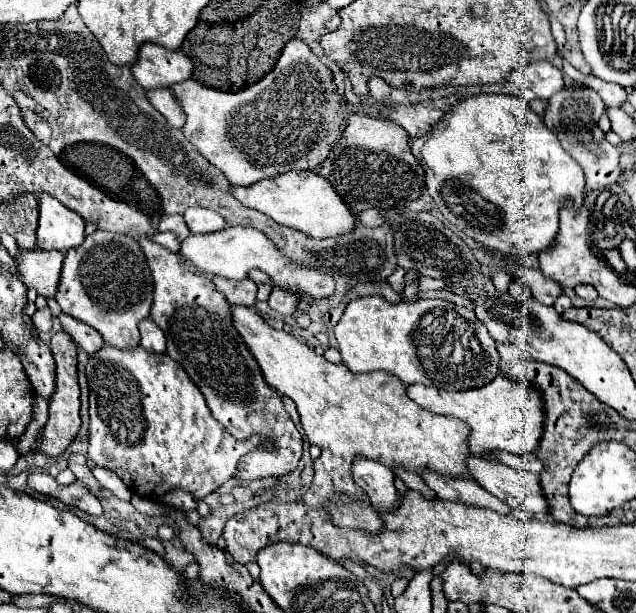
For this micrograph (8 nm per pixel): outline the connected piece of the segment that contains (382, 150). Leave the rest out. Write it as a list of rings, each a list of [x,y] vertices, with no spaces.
[[[350,114],[346,118],[340,140],[314,172],[330,180],[354,214],[368,208],[386,210],[406,206],[410,200],[416,200],[424,188],[424,170],[410,152],[406,130],[390,120],[364,114]]]

